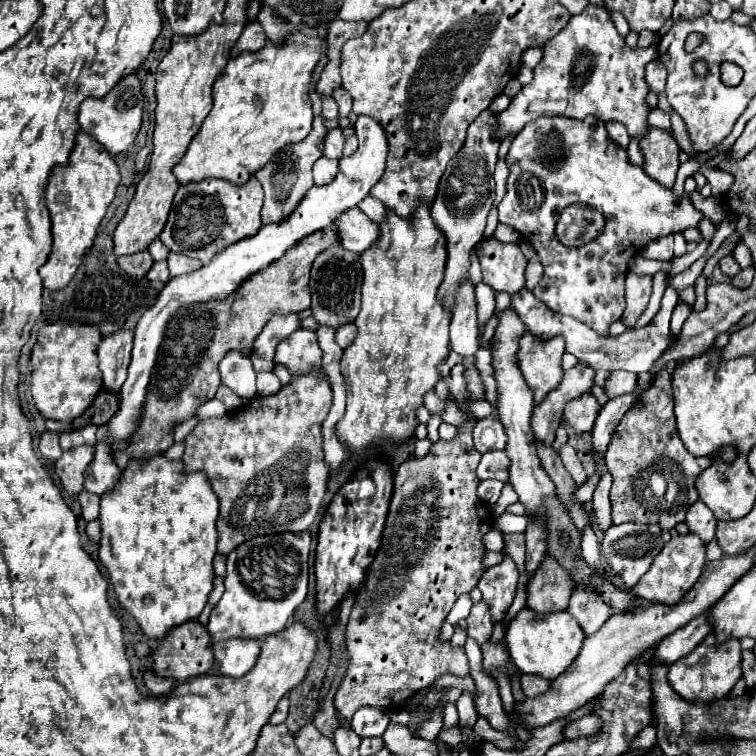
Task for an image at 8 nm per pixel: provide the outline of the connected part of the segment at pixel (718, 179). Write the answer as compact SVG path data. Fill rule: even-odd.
M700 164L700 172L706 176L713 196L721 197L728 193L734 180L731 174L720 172L717 168L711 169L708 164Z

